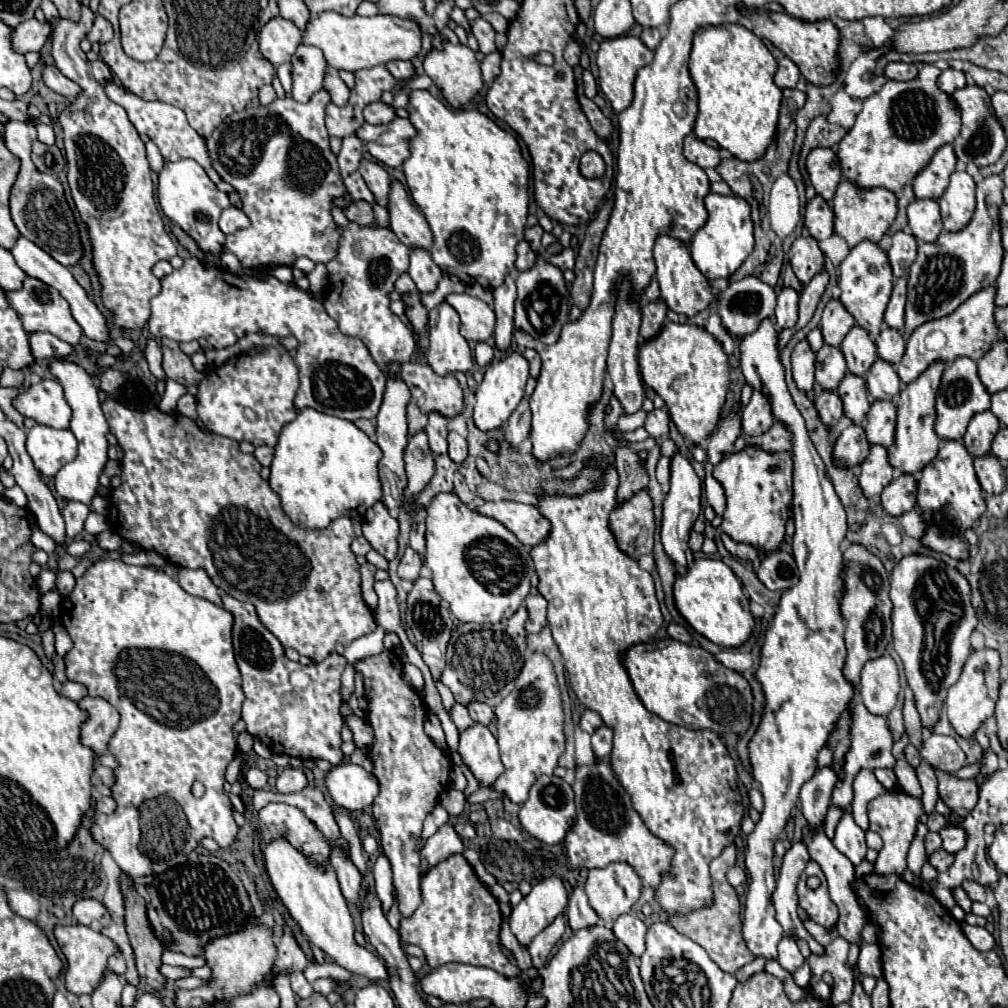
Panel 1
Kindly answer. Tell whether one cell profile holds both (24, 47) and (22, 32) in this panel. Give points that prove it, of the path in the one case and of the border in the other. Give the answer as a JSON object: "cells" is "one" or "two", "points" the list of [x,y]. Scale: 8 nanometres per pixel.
{"cells":"one","points":[[21,40]]}

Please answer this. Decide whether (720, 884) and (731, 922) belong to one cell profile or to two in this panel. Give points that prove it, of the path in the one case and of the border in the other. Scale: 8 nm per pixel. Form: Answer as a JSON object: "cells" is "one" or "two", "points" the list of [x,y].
{"cells":"one","points":[[724,911]]}

